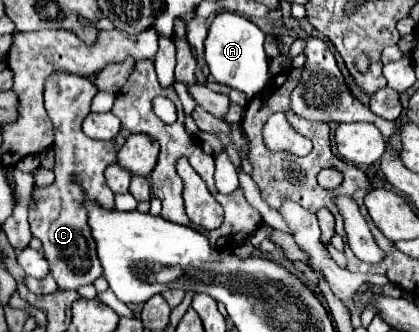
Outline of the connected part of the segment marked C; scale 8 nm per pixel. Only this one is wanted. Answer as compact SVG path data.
M73 73L49 75L45 81L45 109L55 129L55 183L49 187L33 187L29 199L29 223L37 239L43 241L45 259L49 261L51 273L59 289L79 289L81 285L93 283L103 275L103 267L97 257L95 239L87 225L85 203L95 201L105 209L115 209L115 195L105 183L105 169L117 161L113 141L89 139L81 131L85 115L89 115L91 99L97 87L85 77Z

